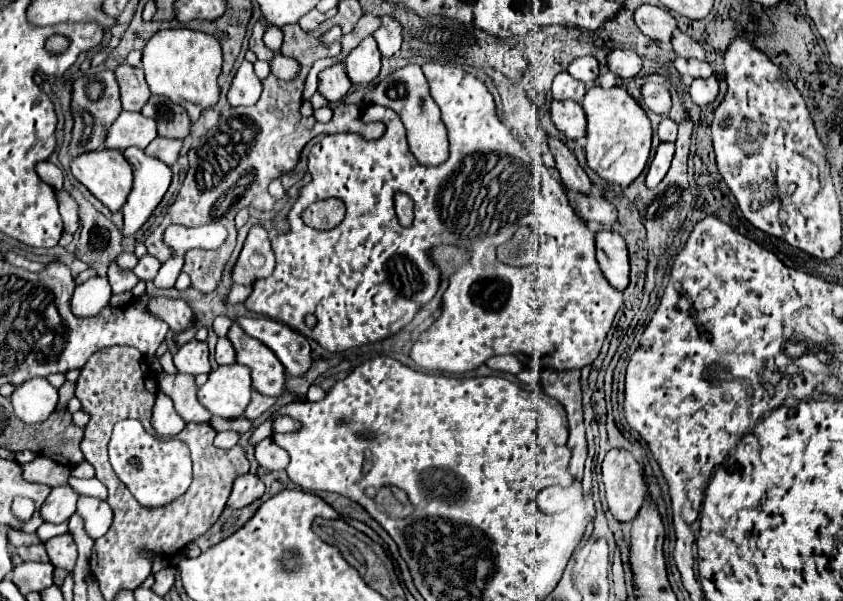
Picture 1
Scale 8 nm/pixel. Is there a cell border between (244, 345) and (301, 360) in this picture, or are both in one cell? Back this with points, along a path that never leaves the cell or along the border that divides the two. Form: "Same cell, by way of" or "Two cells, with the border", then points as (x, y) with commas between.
Two cells, with the border (234, 321), (249, 336), (260, 340), (266, 347), (273, 350), (274, 355), (281, 361), (282, 367), (285, 367), (287, 374)

